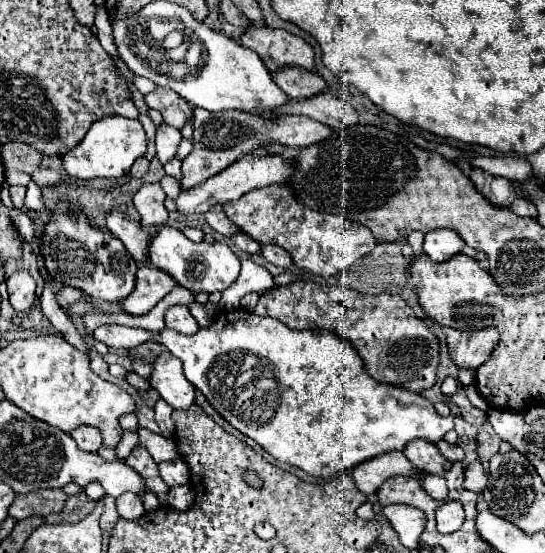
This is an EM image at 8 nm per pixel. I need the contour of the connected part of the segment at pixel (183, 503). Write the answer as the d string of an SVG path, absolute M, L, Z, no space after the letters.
M181 485L181 487L171 487L167 495L167 505L179 511L187 511L193 505L193 489L191 485Z

